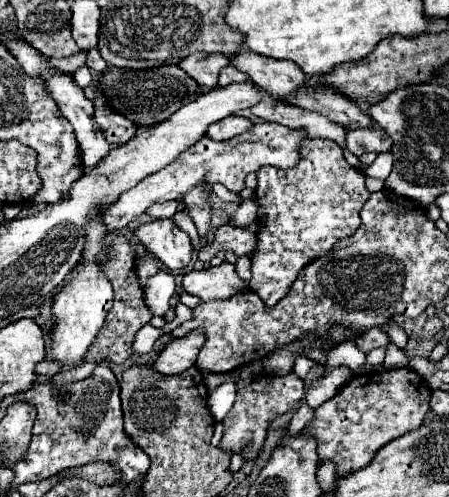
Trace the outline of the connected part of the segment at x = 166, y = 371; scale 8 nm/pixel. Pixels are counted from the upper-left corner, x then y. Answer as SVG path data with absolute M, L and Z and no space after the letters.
M188 333L182 339L174 339L158 353L156 361L152 363L152 369L162 375L178 375L194 367L202 341L202 333Z

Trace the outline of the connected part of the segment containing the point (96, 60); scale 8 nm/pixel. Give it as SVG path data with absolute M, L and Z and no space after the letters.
M96 47L88 51L88 67L92 73L102 73L102 69L108 69L108 63L102 61L102 55L98 53Z

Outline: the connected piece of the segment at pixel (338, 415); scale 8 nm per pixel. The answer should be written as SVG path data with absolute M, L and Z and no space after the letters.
M396 367L396 369L390 369L388 373L374 371L372 381L370 381L370 373L356 375L340 389L340 393L336 393L330 401L326 401L324 405L320 405L316 409L316 417L308 423L308 427L302 429L302 435L316 439L318 465L332 461L336 465L336 477L346 477L358 469L368 467L368 463L374 459L374 455L392 439L402 437L404 433L416 431L422 425L422 419L430 409L428 407L430 393L432 391L426 385L426 381L420 375L416 375L410 367Z

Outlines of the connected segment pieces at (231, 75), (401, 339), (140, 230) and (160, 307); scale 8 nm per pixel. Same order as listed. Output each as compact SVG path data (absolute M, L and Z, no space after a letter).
M232 63L220 71L220 83L218 83L220 87L226 87L230 83L240 83L240 81L248 81L248 77L240 69L236 69Z
M394 325L394 327L390 327L390 341L392 341L396 347L404 349L404 347L406 347L406 343L408 343L408 335L404 333L404 329L402 329L402 327Z
M156 219L152 223L138 225L132 235L150 255L172 271L184 269L192 259L190 237L172 219Z
M168 269L158 270L148 279L148 285L144 289L144 301L154 315L164 319L170 309L169 300L175 292L176 284L172 272Z

